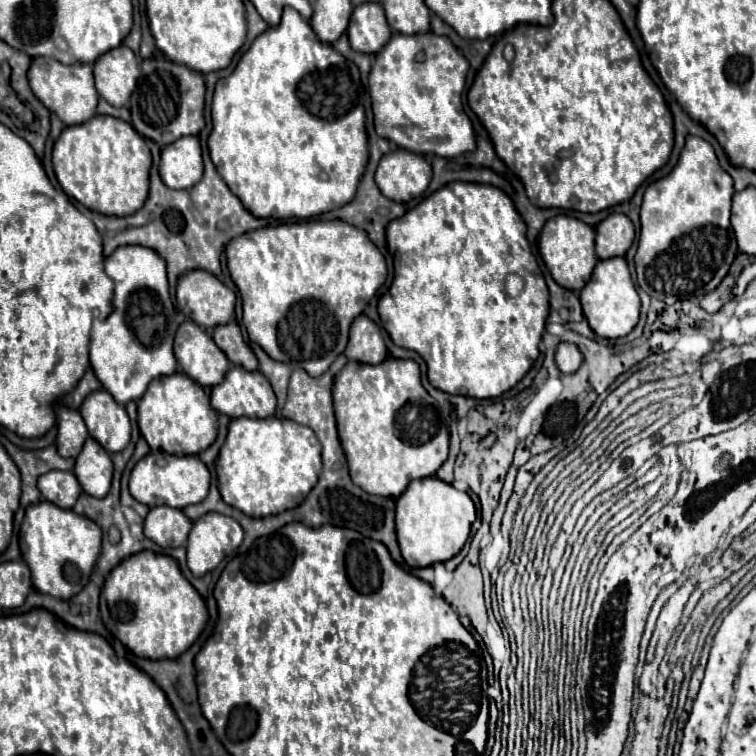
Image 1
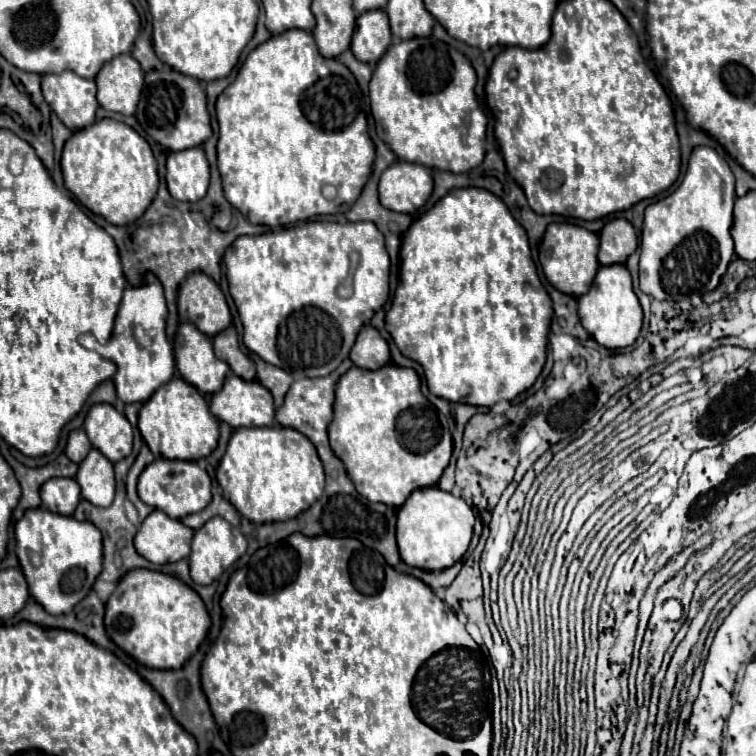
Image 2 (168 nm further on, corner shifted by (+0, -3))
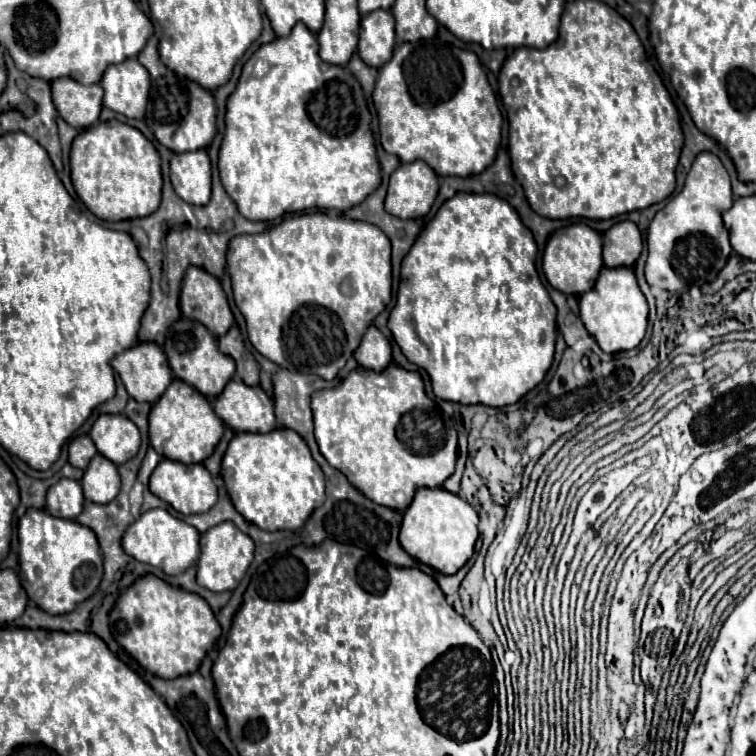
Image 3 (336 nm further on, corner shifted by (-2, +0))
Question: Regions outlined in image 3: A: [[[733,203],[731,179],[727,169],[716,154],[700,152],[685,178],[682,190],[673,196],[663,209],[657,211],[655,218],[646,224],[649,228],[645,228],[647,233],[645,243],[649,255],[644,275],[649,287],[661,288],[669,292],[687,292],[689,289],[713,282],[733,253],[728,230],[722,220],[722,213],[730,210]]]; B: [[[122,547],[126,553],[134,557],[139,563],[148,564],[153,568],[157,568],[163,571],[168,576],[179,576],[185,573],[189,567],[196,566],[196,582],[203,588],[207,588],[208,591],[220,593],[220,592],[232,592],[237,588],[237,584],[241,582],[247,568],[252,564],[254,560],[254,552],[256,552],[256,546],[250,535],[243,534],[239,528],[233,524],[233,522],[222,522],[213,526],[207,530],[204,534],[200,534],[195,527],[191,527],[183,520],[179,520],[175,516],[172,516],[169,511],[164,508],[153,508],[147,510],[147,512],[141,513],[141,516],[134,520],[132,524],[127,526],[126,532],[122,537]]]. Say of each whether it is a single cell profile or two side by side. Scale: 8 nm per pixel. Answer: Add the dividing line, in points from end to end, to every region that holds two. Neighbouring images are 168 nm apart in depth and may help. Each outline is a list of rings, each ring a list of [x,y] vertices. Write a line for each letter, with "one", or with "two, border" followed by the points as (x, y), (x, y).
A: one
B: two, border (200, 534), (199, 555), (195, 565)

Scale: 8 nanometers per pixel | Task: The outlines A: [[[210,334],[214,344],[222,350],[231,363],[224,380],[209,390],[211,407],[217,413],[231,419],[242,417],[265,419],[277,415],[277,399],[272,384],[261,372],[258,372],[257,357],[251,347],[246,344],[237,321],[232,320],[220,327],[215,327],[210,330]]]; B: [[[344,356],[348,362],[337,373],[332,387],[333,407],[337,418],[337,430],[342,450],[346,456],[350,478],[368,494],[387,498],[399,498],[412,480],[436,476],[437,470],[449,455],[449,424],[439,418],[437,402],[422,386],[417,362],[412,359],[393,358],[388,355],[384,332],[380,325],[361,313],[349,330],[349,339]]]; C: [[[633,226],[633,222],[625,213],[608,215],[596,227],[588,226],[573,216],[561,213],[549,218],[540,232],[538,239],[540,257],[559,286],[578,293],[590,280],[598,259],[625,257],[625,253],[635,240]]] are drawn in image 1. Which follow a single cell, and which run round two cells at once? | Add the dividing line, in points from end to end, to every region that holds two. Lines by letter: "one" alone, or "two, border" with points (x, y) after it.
A: two, border (231, 365), (240, 366), (246, 370), (257, 370)
B: two, border (388, 355), (385, 359), (375, 364), (360, 363), (354, 360), (348, 361)
C: two, border (594, 227), (594, 249), (598, 258)

